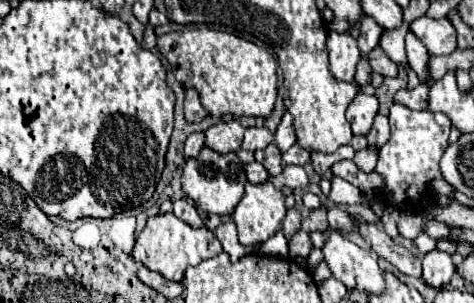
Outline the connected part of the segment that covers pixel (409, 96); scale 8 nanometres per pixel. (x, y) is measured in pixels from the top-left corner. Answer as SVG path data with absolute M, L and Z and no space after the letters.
M429 79L429 81L425 81L425 83L421 83L419 87L415 87L415 89L399 89L397 93L395 93L395 99L397 99L397 103L401 103L401 105L405 105L405 107L409 107L409 109L427 109L427 99L429 99L429 89L431 89L431 85L433 85L435 81L433 79Z

